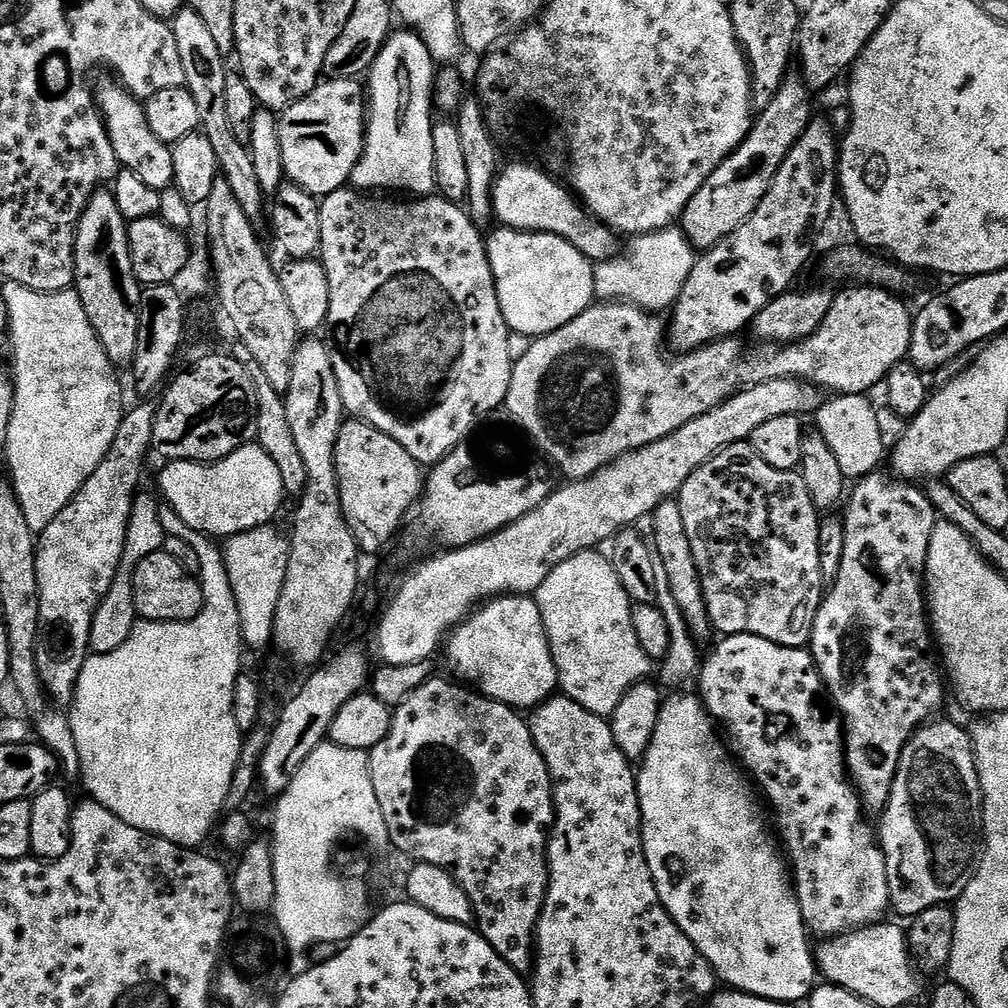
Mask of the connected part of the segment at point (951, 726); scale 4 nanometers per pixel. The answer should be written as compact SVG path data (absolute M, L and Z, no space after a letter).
M933 719L931 722L919 728L908 739L908 745L902 750L902 758L898 762L898 770L894 778L892 793L882 813L880 828L878 827L878 843L886 858L886 874L888 875L888 899L893 909L897 908L902 915L913 918L930 910L931 907L951 905L959 900L960 895L966 890L966 886L972 880L972 875L980 863L982 845L984 842L984 791L980 788L980 775L976 769L976 752L972 748L972 737L967 731L964 732L952 720Z

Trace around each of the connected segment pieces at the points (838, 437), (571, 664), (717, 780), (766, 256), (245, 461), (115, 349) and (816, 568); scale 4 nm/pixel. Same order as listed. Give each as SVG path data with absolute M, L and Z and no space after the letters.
M836 394L825 399L822 407L814 414L815 427L822 434L822 438L826 438L830 450L834 450L834 458L838 460L838 466L842 466L842 474L852 482L877 471L881 467L880 459L883 456L885 459L886 456L884 432L880 429L880 416L868 399L867 395L842 396Z
M579 552L554 566L534 599L550 642L559 691L578 706L608 718L635 684L651 677L654 661L642 650L635 634L632 600L618 582L611 559L602 553Z
M684 694L669 695L672 697L661 703L654 738L650 738L644 759L639 761L636 777L640 833L658 898L729 989L776 1000L782 1006L795 1000L807 1001L818 983L818 969L789 865L770 831L769 821L764 821L761 801L749 777L738 767L725 741L716 737L718 728L704 708L704 701L695 695L680 695Z
M816 118L808 129L794 142L790 154L782 162L778 174L774 174L774 182L770 182L770 190L766 190L766 198L754 210L754 214L734 234L730 234L713 248L707 249L697 259L694 270L690 270L690 278L686 278L686 286L682 286L682 294L676 299L671 309L672 324L667 325L666 340L671 351L676 354L692 352L712 344L715 340L727 340L735 337L749 327L752 319L766 307L771 300L789 291L796 280L796 275L808 264L812 256L812 243L816 235L828 224L832 216L832 207L838 204L838 136L832 132L832 125L827 119Z
M259 443L244 444L232 451L224 459L202 463L201 461L167 461L158 476L158 486L166 501L177 516L187 525L189 531L200 532L218 540L225 540L246 530L267 527L286 501L286 490L282 483L282 474L274 463L274 458L262 450Z
M104 188L88 200L76 227L73 289L79 294L83 310L113 365L129 365L137 352L138 314L143 289L133 272L128 221L118 209L111 191Z
M741 442L732 444L722 449L717 456L711 456L690 478L686 478L684 485L678 493L678 503L682 510L682 522L686 526L686 538L690 538L690 550L694 550L694 562L698 566L698 574L702 582L702 594L706 598L706 610L708 621L713 629L724 636L737 636L738 634L750 634L758 638L766 638L775 644L781 644L787 648L805 647L812 639L812 627L814 618L820 609L822 593L826 588L826 581L822 574L820 555L818 554L818 534L820 533L821 513L814 506L810 498L810 490L806 490L806 482L800 476L799 471L787 472L786 470L774 470L752 449L751 443Z

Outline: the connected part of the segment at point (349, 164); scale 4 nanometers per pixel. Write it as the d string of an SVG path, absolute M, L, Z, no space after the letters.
M325 79L309 96L279 113L278 119L282 166L291 183L311 196L323 198L351 181L354 166L362 158L366 127L366 88L359 79Z

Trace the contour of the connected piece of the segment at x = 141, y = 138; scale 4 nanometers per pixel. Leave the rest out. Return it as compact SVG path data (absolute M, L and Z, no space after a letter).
M111 82L104 89L95 93L96 103L100 106L100 115L108 128L108 137L114 146L117 165L125 172L138 174L146 186L156 192L164 192L173 187L174 158L169 144L162 142L154 130L150 130L150 122L144 113L144 104L128 93L127 88L119 82Z

